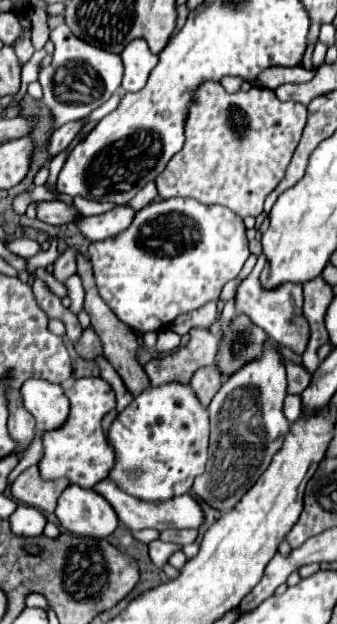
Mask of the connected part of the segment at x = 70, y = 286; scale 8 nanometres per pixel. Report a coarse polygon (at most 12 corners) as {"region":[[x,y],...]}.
{"region":[[78,276],[66,280],[72,300],[70,310],[78,314],[84,306],[84,288]]}

